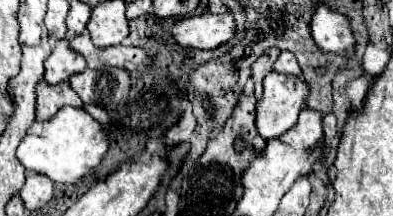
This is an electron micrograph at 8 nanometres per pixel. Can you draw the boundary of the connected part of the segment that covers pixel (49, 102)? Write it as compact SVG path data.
M41 82L37 86L37 122L49 122L63 106L83 106L69 82L63 82L63 86L47 86Z

